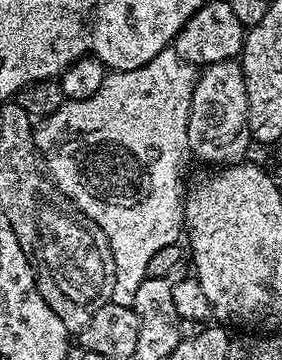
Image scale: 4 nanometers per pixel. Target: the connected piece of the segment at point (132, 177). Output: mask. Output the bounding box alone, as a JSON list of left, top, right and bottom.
[34,47,197,306]

